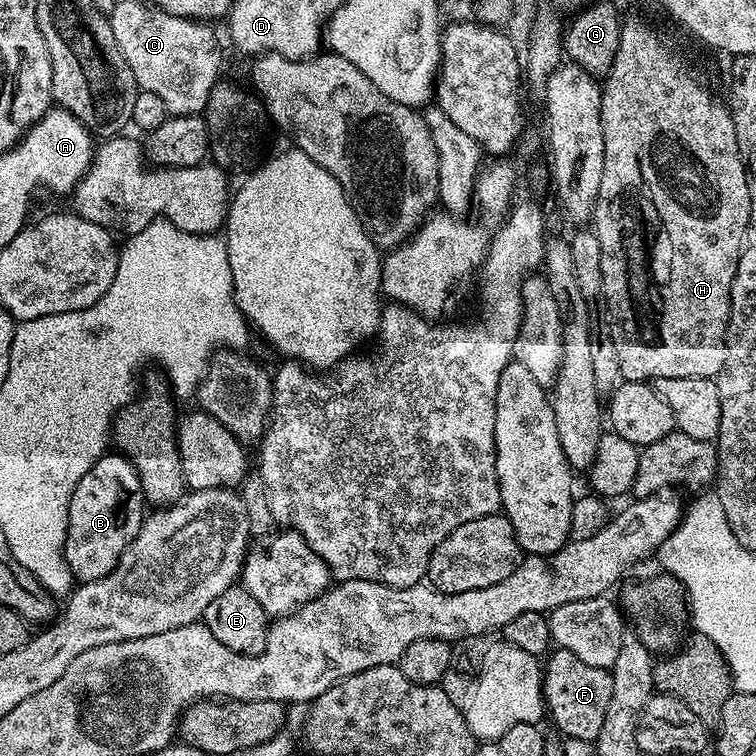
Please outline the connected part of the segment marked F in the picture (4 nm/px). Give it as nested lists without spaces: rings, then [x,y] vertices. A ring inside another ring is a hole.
[[[556,648],[547,660],[542,668],[542,679],[544,703],[550,720],[552,716],[557,730],[562,734],[561,737],[595,742],[600,737],[602,722],[606,722],[606,710],[610,710],[610,698],[614,694],[611,671],[589,666],[588,663],[582,662],[582,658],[570,654],[570,650],[565,648]]]

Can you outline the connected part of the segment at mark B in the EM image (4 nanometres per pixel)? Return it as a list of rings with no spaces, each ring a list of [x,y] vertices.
[[[105,454],[101,456],[98,462],[94,462],[94,466],[90,466],[90,470],[86,470],[86,474],[82,474],[82,482],[78,482],[78,486],[74,486],[74,494],[70,498],[64,557],[70,566],[73,577],[80,582],[106,578],[106,574],[110,574],[110,570],[114,570],[114,566],[126,550],[126,546],[130,546],[130,542],[138,534],[145,515],[146,501],[142,482],[138,478],[138,470],[122,455]]]

